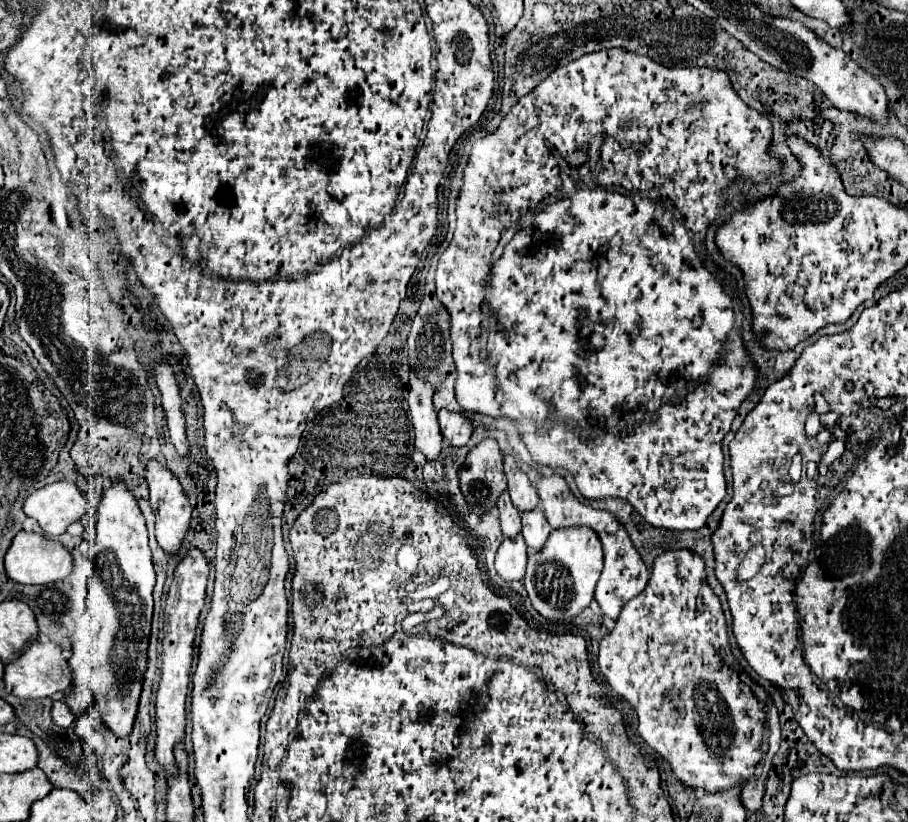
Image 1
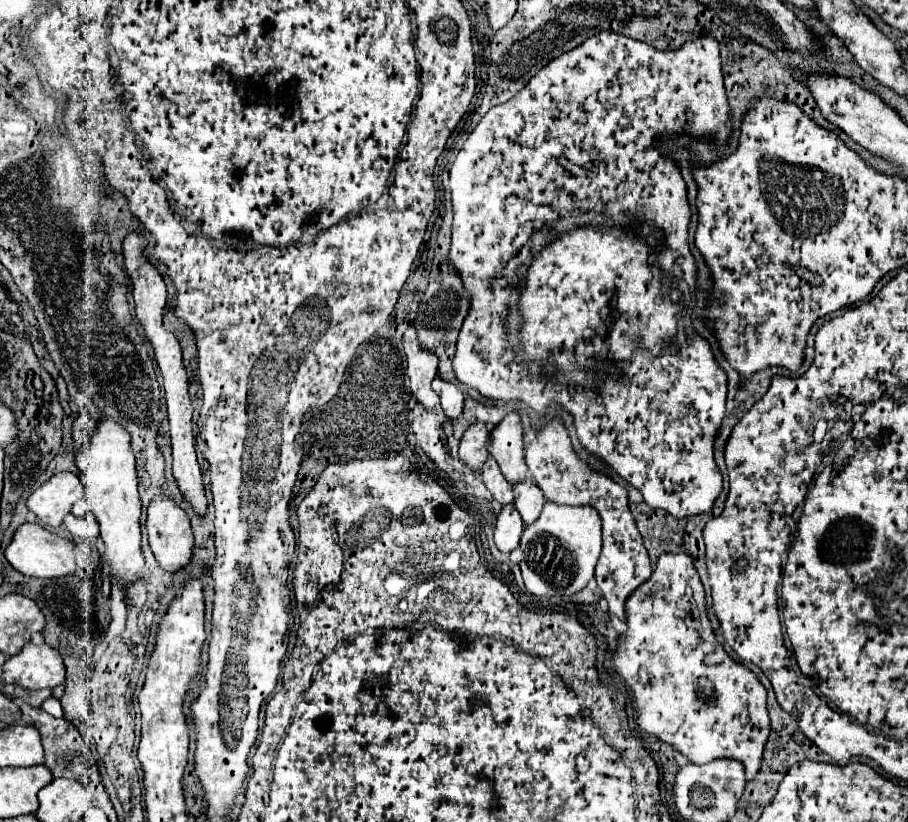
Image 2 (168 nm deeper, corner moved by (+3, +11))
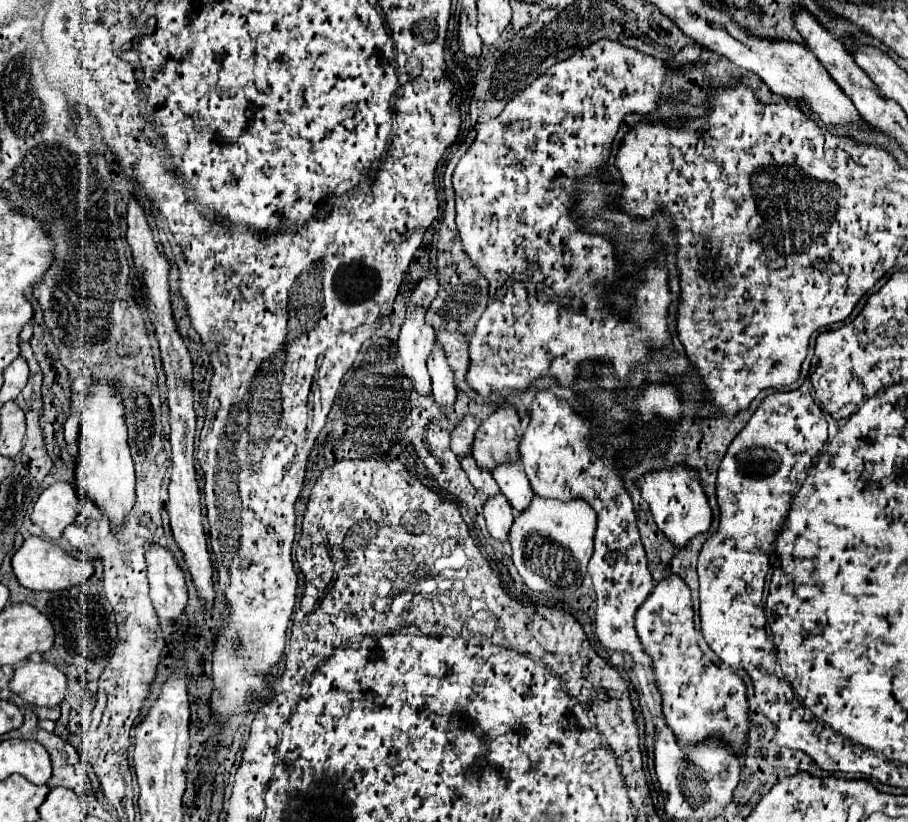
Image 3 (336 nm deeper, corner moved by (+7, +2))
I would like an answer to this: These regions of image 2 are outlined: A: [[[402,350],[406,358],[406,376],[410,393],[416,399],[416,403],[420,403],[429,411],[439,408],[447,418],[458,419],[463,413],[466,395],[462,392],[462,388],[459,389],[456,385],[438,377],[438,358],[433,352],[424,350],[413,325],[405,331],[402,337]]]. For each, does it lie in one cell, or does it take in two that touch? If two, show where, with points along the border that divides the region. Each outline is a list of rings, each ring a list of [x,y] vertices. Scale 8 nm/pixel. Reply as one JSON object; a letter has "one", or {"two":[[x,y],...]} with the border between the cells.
{"A":{"two":[[437,375],[431,381],[431,388],[439,398],[439,407]]}}

